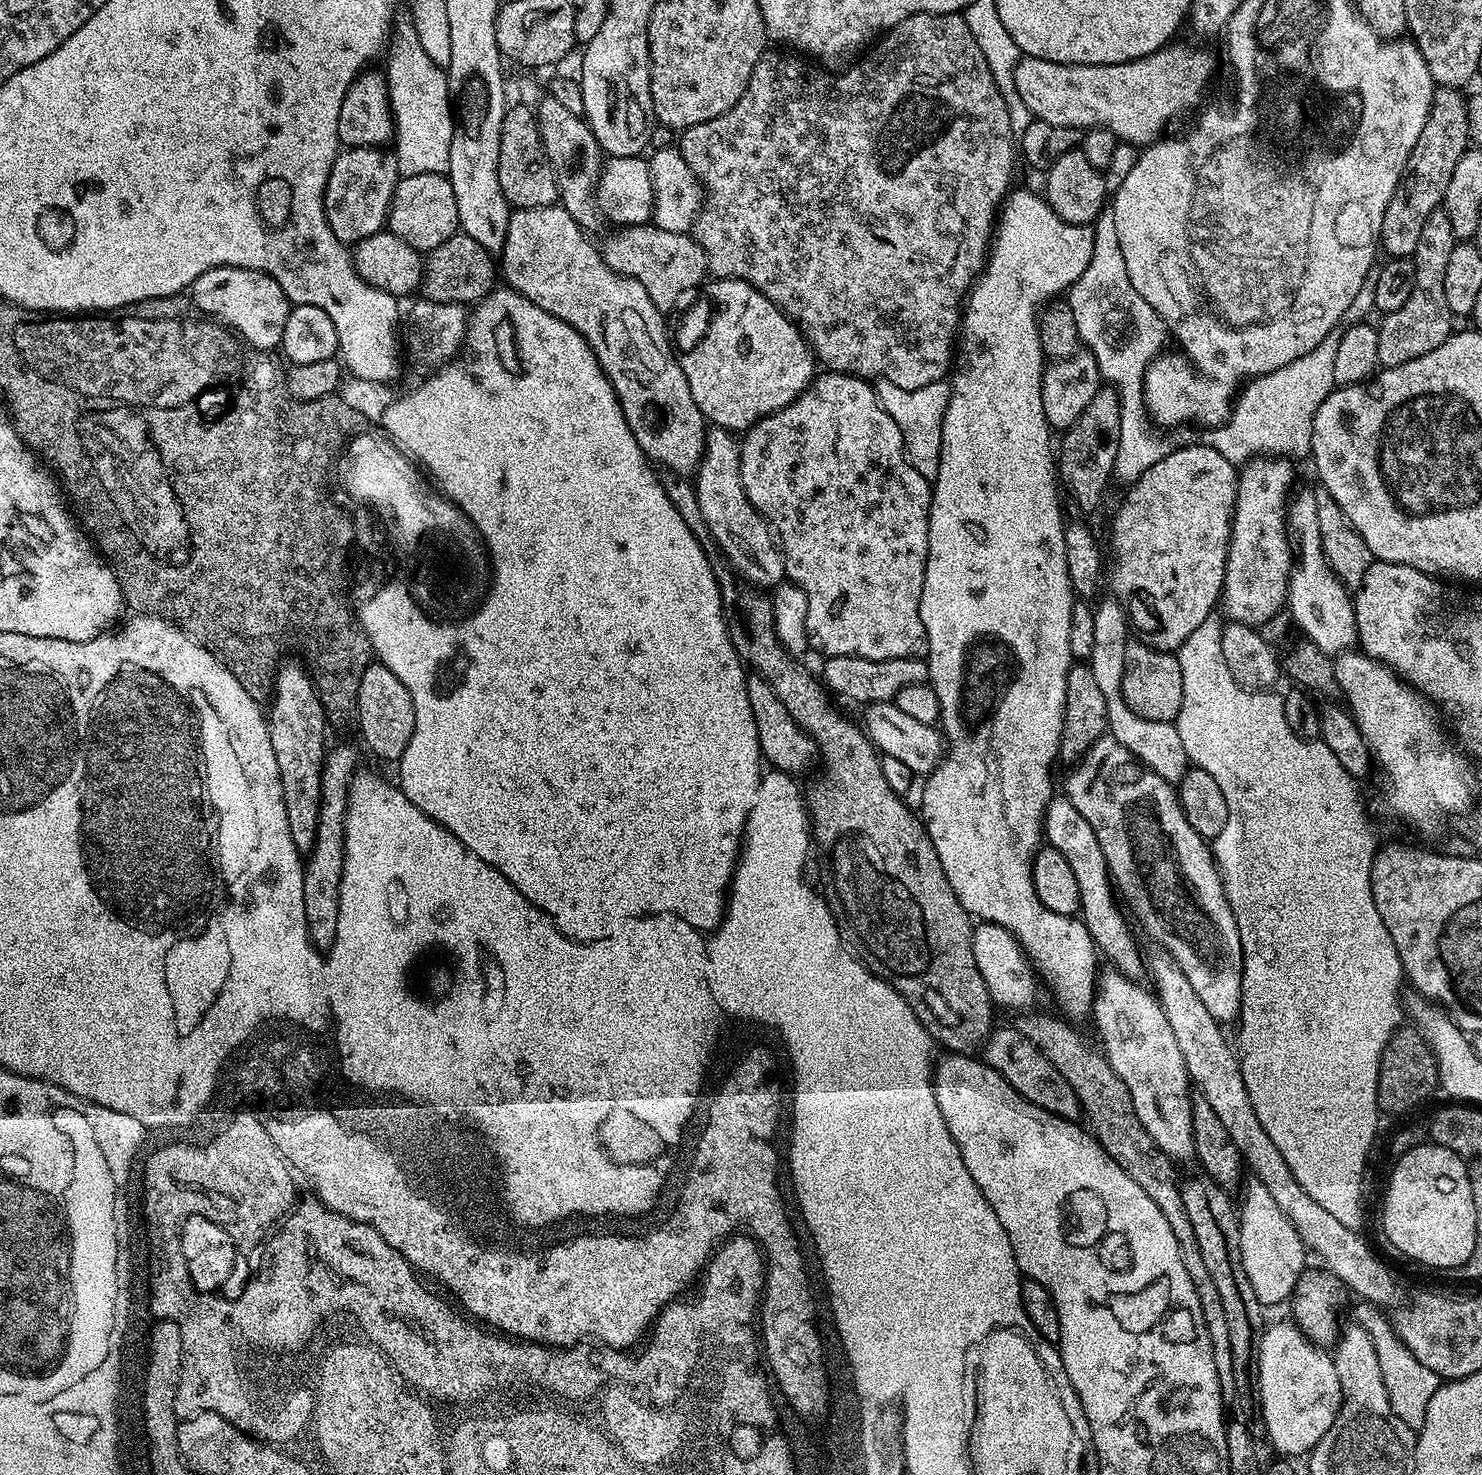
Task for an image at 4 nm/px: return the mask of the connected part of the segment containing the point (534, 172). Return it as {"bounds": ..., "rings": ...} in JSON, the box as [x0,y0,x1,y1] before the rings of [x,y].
{"bounds":[498,102,560,209],"rings":[[[520,102],[507,109],[502,118],[502,142],[498,146],[498,186],[513,209],[545,208],[557,203],[560,188],[546,158],[544,143],[538,130],[536,113]]]}

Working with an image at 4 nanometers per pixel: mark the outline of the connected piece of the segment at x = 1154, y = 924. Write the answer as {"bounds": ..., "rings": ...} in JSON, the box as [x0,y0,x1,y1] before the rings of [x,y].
{"bounds":[1063,734,1244,1026],"rings":[[[1106,734],[1098,742],[1094,742],[1090,751],[1073,768],[1076,769],[1064,780],[1063,795],[1067,796],[1068,801],[1074,806],[1074,810],[1078,810],[1078,814],[1082,814],[1082,818],[1086,818],[1086,822],[1090,822],[1090,826],[1094,826],[1094,834],[1098,834],[1098,846],[1102,846],[1102,854],[1106,858],[1108,874],[1112,877],[1122,896],[1122,891],[1124,891],[1123,899],[1125,901],[1128,899],[1132,903],[1132,908],[1140,915],[1145,930],[1160,943],[1157,945],[1163,951],[1168,952],[1170,958],[1174,958],[1174,962],[1178,962],[1178,970],[1182,970],[1182,974],[1186,974],[1190,986],[1197,992],[1198,998],[1205,1004],[1206,1010],[1210,1010],[1212,1017],[1224,1026],[1228,1026],[1231,1020],[1233,1023],[1239,1017],[1240,1003],[1242,1002],[1242,966],[1244,965],[1242,938],[1238,934],[1238,922],[1234,922],[1234,910],[1230,910],[1230,902],[1224,889],[1224,879],[1220,877],[1213,849],[1210,847],[1209,841],[1205,840],[1199,830],[1188,820],[1188,815],[1184,813],[1184,805],[1180,803],[1177,789],[1169,781],[1163,780],[1161,776],[1152,772],[1151,769],[1145,768],[1134,753],[1126,750],[1126,746],[1122,746],[1122,742],[1118,742],[1111,734]]]}

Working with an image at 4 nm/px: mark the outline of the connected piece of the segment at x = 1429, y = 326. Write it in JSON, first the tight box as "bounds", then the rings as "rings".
{"bounds":[1378,210,1458,368],"rings":[[[1442,210],[1430,214],[1422,226],[1422,235],[1418,238],[1418,250],[1415,254],[1414,290],[1410,298],[1398,310],[1387,313],[1378,324],[1378,358],[1385,368],[1402,366],[1430,350],[1438,350],[1442,342],[1453,335],[1452,311],[1446,306],[1446,266],[1450,262],[1450,253],[1458,243],[1450,226],[1450,218]]]}

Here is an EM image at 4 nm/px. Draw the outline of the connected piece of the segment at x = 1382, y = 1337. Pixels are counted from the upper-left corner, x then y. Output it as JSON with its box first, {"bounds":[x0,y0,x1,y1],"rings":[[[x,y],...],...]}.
{"bounds":[1355,1302,1441,1430],"rings":[[[1367,1302],[1357,1303],[1355,1323],[1370,1334],[1370,1342],[1374,1342],[1374,1351],[1378,1353],[1378,1366],[1382,1366],[1382,1378],[1386,1382],[1386,1394],[1390,1398],[1390,1410],[1406,1422],[1414,1430],[1419,1430],[1424,1425],[1426,1418],[1426,1406],[1430,1406],[1430,1398],[1434,1398],[1434,1390],[1441,1386],[1440,1377],[1434,1374],[1434,1370],[1426,1370],[1410,1350],[1398,1338],[1398,1334],[1392,1328],[1391,1319],[1387,1315],[1383,1316],[1381,1309],[1375,1304]]]}

